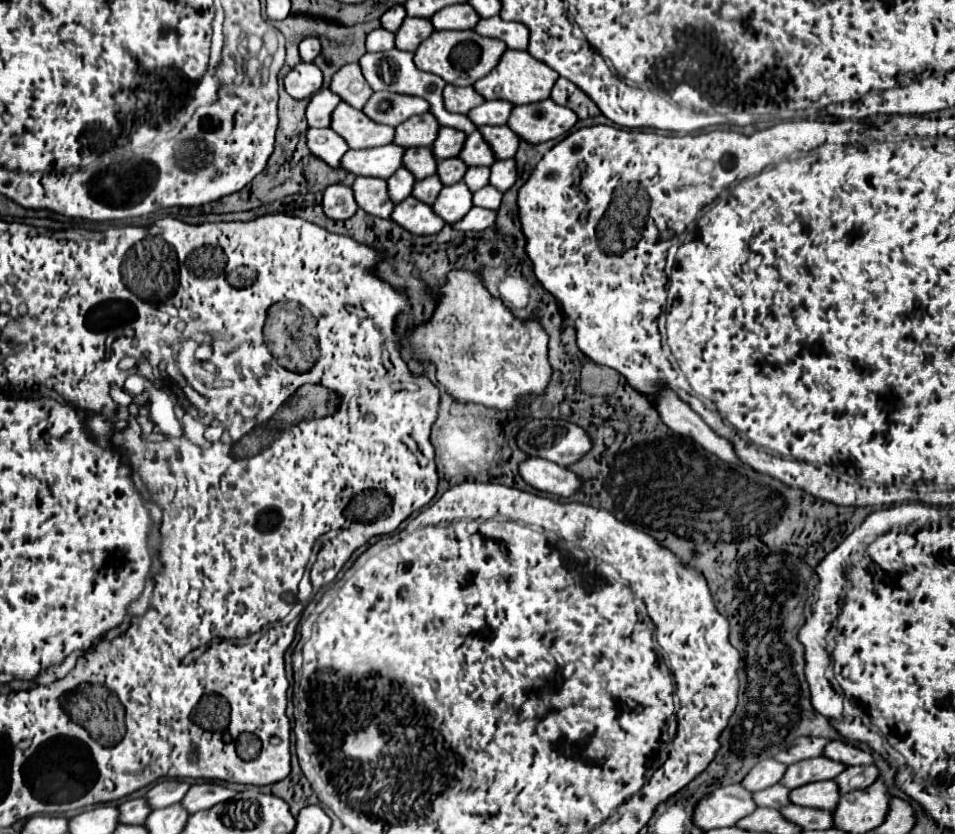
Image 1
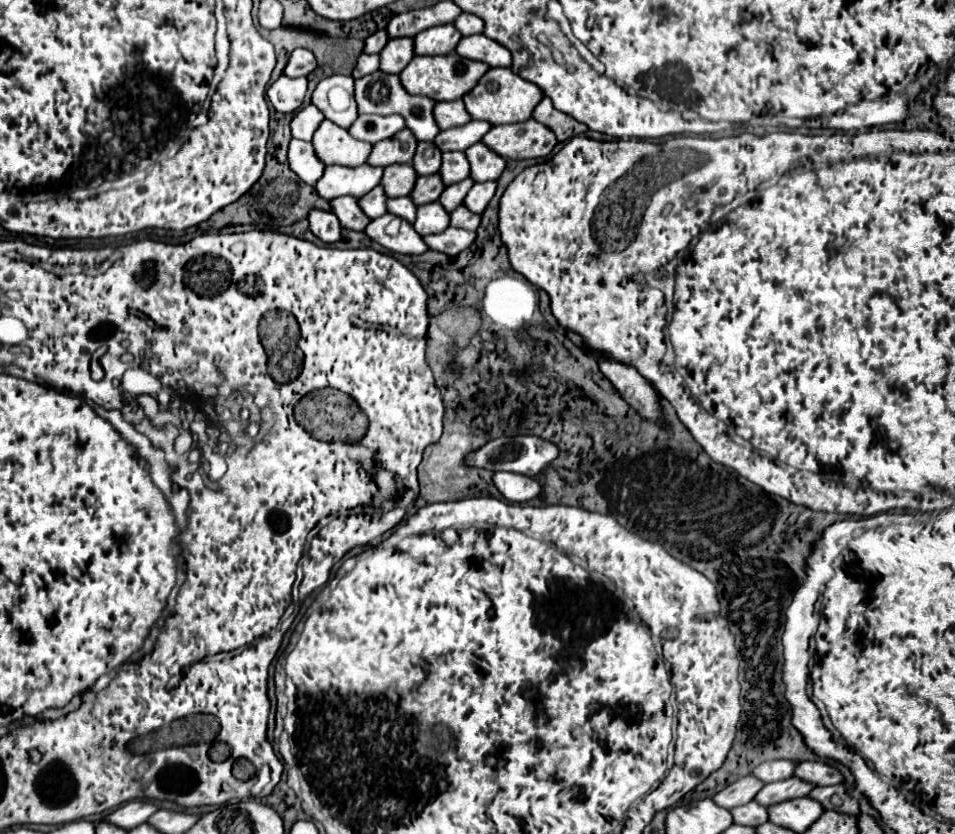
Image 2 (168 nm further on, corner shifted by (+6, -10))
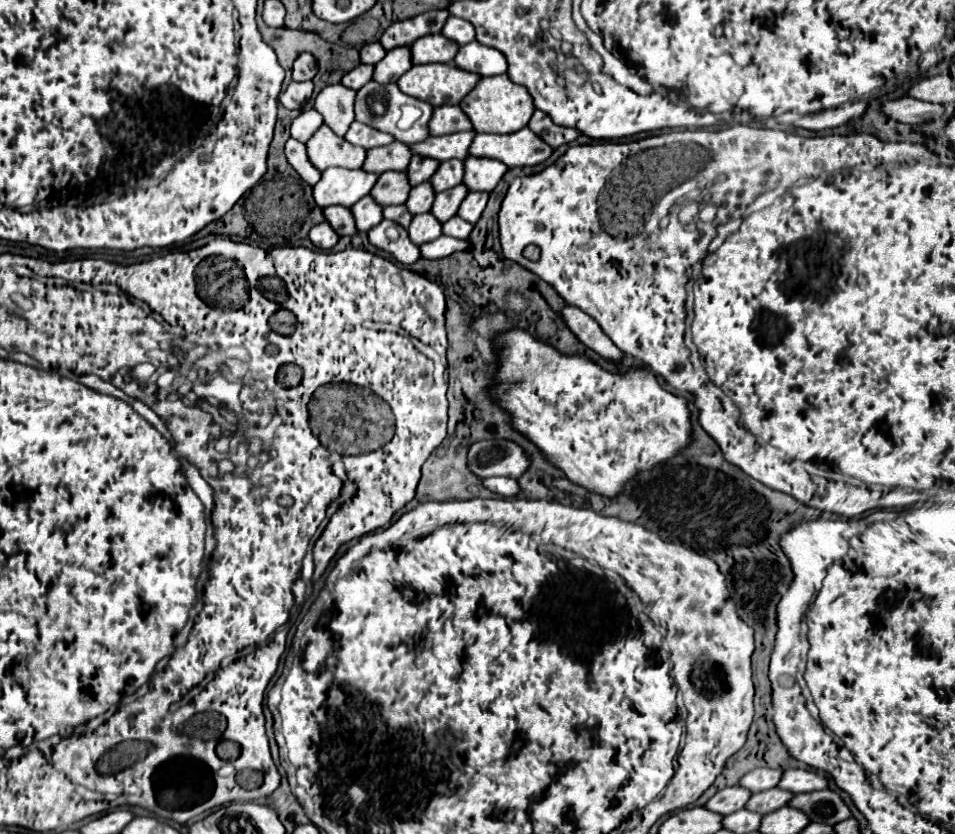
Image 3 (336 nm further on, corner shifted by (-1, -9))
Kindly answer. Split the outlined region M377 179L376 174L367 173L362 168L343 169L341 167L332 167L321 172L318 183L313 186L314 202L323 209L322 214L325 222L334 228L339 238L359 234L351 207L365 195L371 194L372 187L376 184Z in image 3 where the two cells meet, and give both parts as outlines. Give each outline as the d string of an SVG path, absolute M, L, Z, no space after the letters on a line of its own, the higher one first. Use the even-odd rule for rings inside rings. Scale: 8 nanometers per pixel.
M332 167L321 172L320 179L313 186L313 197L316 205L321 209L331 206L341 206L351 208L357 201L360 201L365 195L371 194L372 187L376 184L378 176L373 173L367 173L360 169L343 169L341 167Z
M341 206L325 207L322 214L325 222L334 228L339 238L359 234L351 208Z

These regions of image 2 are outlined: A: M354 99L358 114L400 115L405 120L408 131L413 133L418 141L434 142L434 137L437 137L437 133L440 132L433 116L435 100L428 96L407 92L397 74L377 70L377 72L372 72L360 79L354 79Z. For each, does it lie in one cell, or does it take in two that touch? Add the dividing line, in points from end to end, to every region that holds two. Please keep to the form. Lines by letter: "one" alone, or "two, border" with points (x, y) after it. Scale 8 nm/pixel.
A: one

